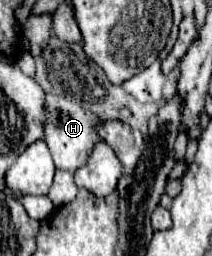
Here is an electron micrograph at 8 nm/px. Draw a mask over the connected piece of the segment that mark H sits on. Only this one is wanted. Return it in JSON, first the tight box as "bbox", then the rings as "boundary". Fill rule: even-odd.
{"bbox":[44,94,102,172],"boundary":[[[46,94],[46,120],[44,120],[44,140],[52,152],[54,164],[58,170],[68,170],[68,172],[76,172],[80,166],[84,166],[90,158],[90,152],[94,150],[94,146],[102,140],[98,134],[98,126],[102,124],[102,120],[82,108],[80,104],[64,98],[64,96],[56,96],[56,94]]]}

